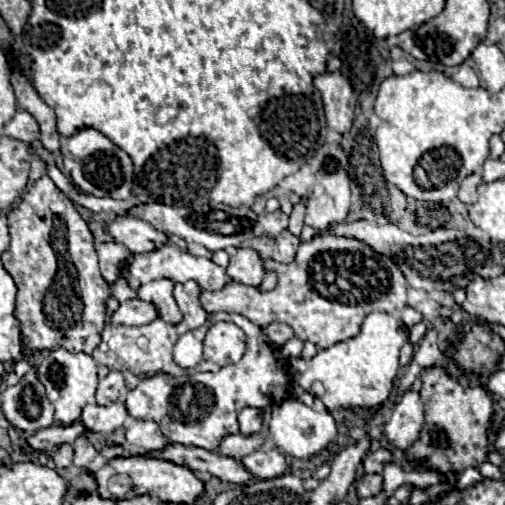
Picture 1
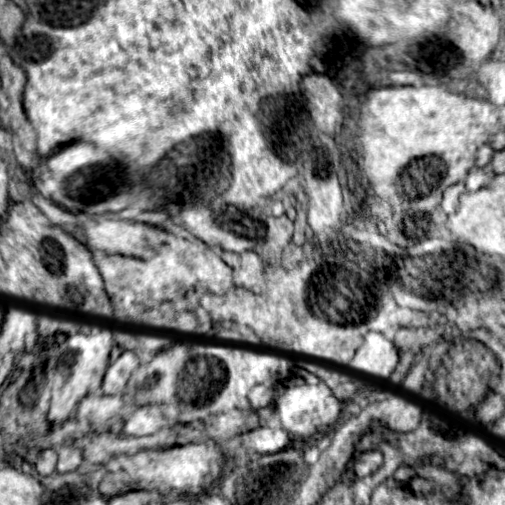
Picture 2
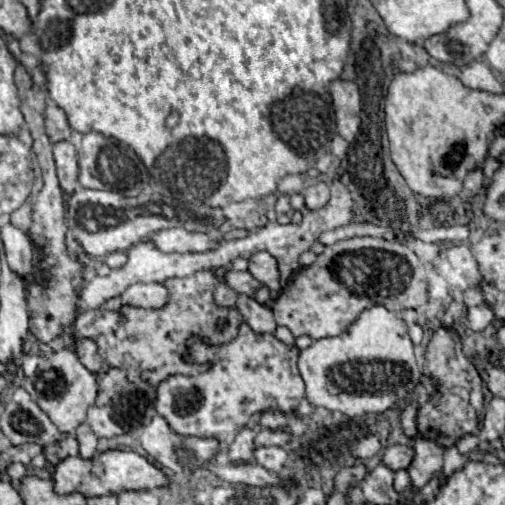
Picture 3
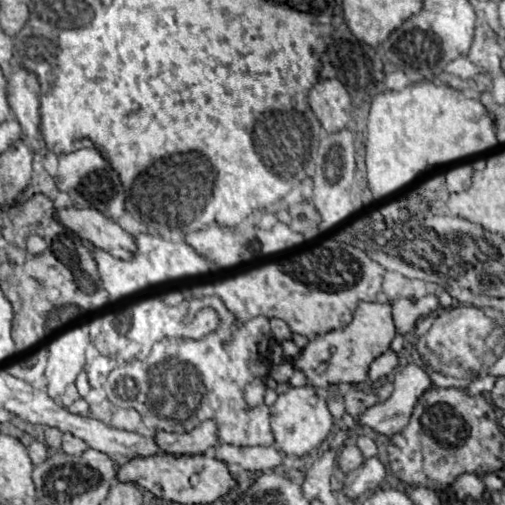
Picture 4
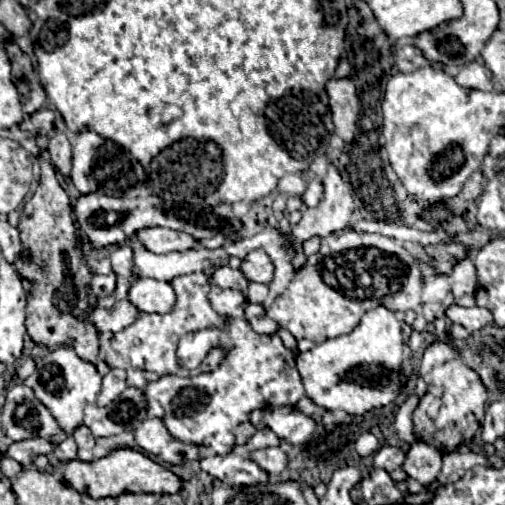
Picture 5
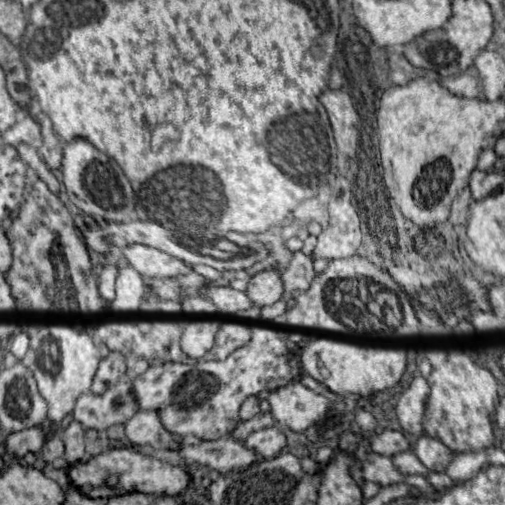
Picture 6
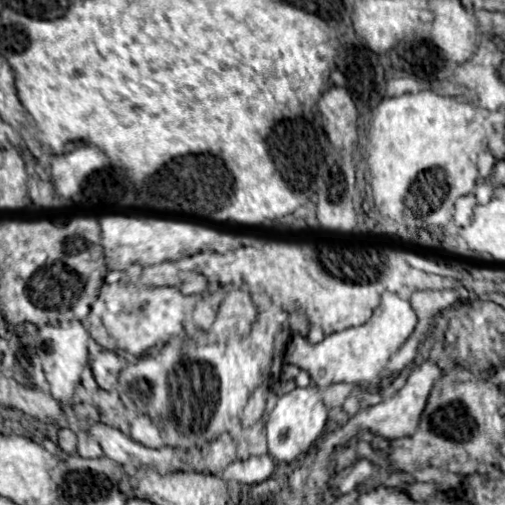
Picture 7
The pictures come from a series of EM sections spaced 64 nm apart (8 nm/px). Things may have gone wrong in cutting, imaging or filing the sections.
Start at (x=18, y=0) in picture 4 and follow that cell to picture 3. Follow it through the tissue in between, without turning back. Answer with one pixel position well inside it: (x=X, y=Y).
(x=7, y=12)

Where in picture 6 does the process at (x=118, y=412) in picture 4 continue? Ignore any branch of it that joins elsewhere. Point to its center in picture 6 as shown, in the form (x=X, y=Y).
(x=145, y=429)

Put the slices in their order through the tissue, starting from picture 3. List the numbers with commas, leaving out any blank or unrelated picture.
3, 5, 6, 1, 2, 7, 4

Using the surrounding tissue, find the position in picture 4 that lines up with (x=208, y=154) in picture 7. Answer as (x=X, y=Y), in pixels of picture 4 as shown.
(x=194, y=150)

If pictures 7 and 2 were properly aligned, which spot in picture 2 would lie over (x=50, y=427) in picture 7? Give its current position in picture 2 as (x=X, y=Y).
(x=31, y=451)

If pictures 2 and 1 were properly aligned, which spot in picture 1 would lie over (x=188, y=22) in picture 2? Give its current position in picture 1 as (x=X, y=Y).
(x=178, y=30)

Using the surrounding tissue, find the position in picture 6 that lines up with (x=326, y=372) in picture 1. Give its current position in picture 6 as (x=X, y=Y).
(x=331, y=356)

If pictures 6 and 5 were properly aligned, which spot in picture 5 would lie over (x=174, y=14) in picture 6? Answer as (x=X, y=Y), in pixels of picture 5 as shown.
(x=172, y=2)

